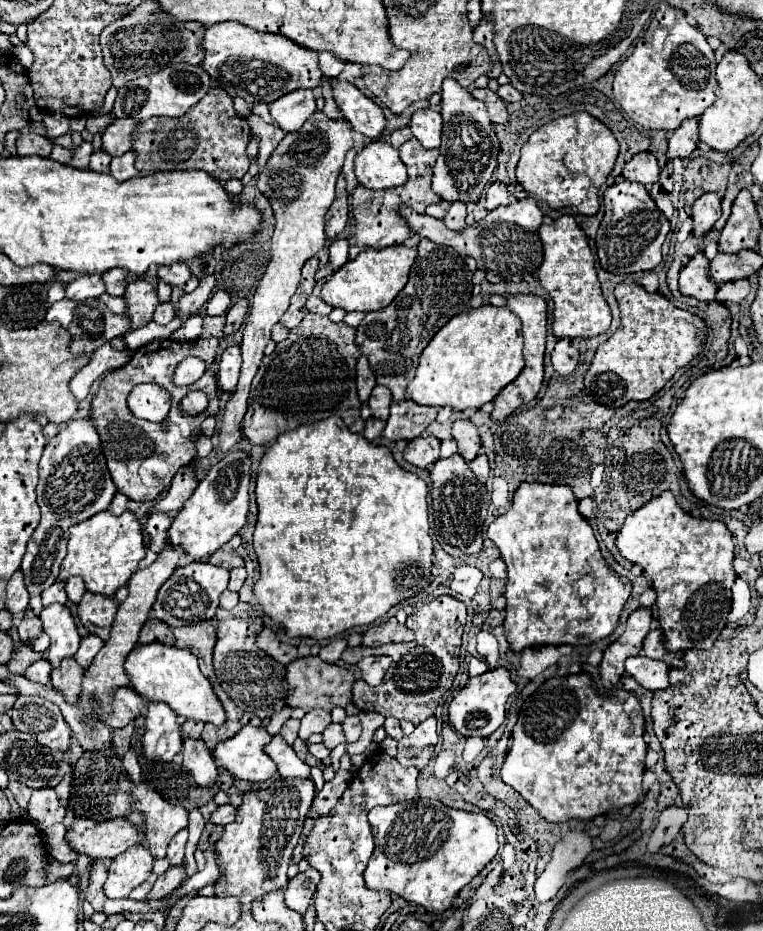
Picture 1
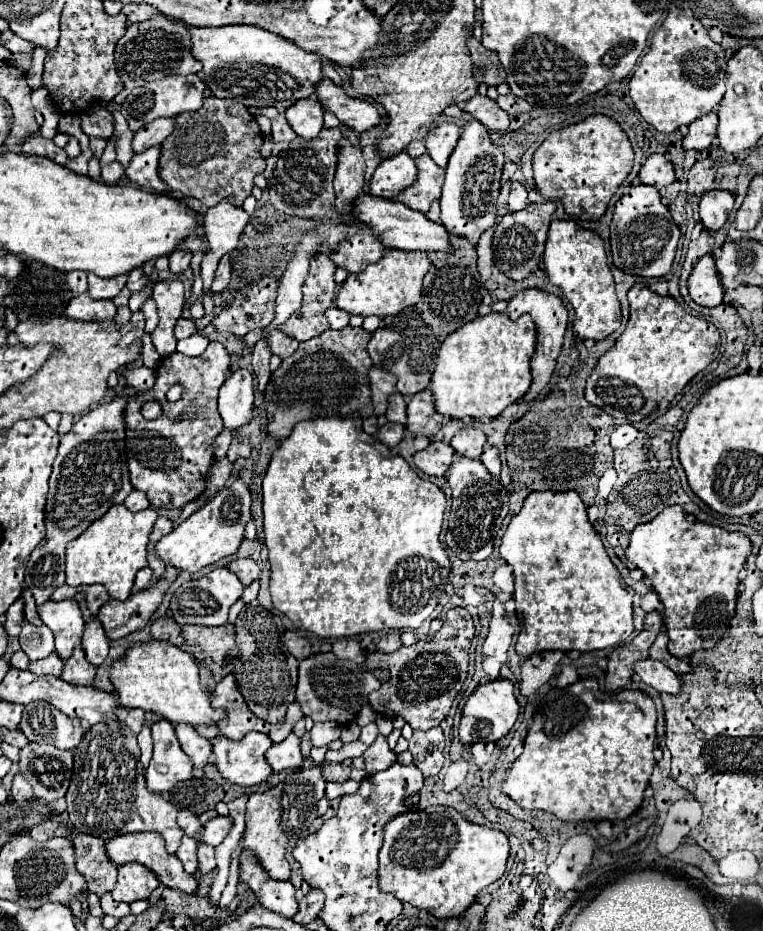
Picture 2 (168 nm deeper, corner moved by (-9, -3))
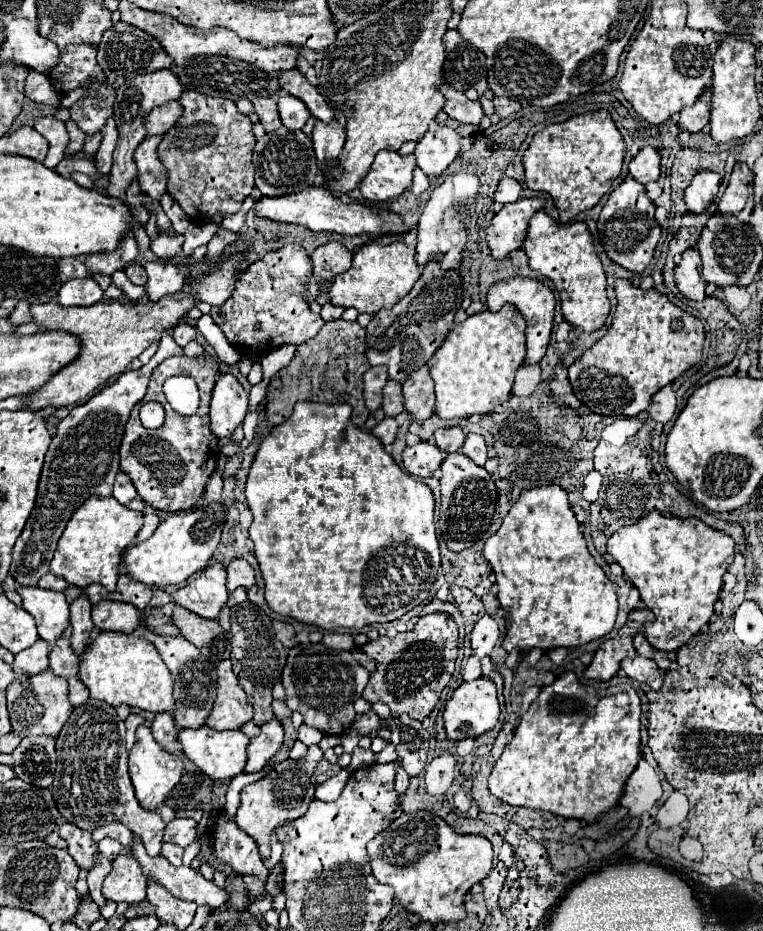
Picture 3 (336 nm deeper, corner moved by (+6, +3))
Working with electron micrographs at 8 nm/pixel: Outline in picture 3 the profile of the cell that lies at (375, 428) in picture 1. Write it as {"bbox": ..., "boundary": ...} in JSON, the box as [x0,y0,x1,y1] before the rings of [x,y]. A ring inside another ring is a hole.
{"bbox":[372,417,398,445],"boundary":[[[384,417],[380,423],[376,423],[376,427],[372,429],[372,433],[384,443],[384,445],[390,445],[394,443],[396,439],[396,431],[398,431],[398,425],[392,417]]]}

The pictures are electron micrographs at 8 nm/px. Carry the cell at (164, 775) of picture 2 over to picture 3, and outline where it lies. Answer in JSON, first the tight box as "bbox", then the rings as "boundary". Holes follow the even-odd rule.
{"bbox":[130,725,184,809],"boundary":[[[140,725],[136,729],[136,743],[130,749],[130,779],[136,791],[136,799],[144,809],[158,809],[158,805],[166,799],[170,789],[180,781],[184,771],[182,759],[178,755],[172,755],[164,751],[152,737],[152,731],[148,725]]]}

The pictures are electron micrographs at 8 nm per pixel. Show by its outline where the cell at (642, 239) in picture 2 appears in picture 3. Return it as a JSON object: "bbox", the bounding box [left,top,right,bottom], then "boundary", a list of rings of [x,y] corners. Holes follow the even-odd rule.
{"bbox":[598,177,660,273],"boundary":[[[626,177],[608,197],[606,205],[602,207],[600,219],[598,219],[598,235],[600,235],[600,243],[606,251],[606,255],[618,263],[620,267],[634,271],[634,273],[642,273],[652,257],[654,257],[654,249],[656,243],[660,239],[660,225],[654,219],[654,203],[648,199],[646,189],[642,183]]]}

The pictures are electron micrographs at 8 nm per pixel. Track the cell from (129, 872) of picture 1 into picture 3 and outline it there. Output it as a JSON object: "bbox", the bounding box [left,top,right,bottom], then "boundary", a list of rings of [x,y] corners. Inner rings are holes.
{"bbox":[102,853,146,903],"boundary":[[[120,853],[112,861],[112,871],[106,875],[102,895],[110,901],[138,903],[146,899],[146,877],[140,865],[126,853]]]}

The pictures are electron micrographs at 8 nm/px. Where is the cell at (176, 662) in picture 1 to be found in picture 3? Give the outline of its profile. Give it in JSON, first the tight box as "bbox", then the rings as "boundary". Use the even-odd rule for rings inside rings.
{"bbox":[80,633,174,713],"boundary":[[[100,633],[90,647],[82,653],[80,661],[80,681],[88,687],[90,697],[104,701],[112,707],[122,703],[138,707],[152,713],[174,711],[174,683],[172,673],[160,659],[156,647],[144,637],[124,635],[124,633]]]}

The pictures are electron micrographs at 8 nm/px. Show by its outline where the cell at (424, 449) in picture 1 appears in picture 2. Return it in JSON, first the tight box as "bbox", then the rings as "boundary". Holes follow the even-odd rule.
{"bbox":[415,441,455,477],"boundary":[[[435,441],[427,449],[415,453],[415,465],[425,475],[433,475],[433,477],[443,477],[453,461],[455,461],[455,451],[451,449],[451,445],[445,445],[439,441]]]}

